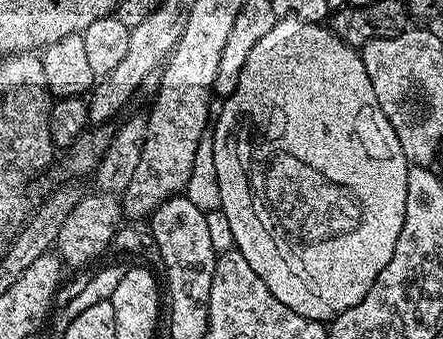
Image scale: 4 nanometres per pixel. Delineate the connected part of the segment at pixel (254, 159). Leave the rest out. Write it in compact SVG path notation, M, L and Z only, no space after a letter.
M284 16L276 19L273 30L269 30L269 34L265 34L265 38L261 38L261 42L257 42L257 46L253 46L248 60L245 61L245 70L241 70L241 82L237 82L237 90L232 96L226 97L222 104L223 109L220 110L219 117L217 117L217 112L213 120L215 137L211 140L211 168L215 171L215 188L219 191L219 204L223 207L223 216L227 219L231 240L235 243L232 244L234 251L240 252L245 258L245 262L249 262L249 266L253 266L257 278L261 278L261 282L265 282L265 286L269 286L269 294L273 294L273 298L277 298L277 302L289 306L289 310L293 310L293 314L301 314L301 318L310 320L324 322L334 320L336 316L349 310L349 306L357 306L365 298L365 294L369 294L369 286L373 286L373 282L377 282L377 274L381 274L381 270L385 270L385 266L389 266L389 258L393 258L393 250L397 250L397 238L401 235L401 222L405 222L405 182L409 165L405 158L405 150L401 150L401 142L397 142L397 134L393 134L393 126L389 126L389 118L385 118L385 110L381 110L381 106L377 102L377 94L373 94L373 82L369 82L369 74L365 74L365 62L362 55L345 42L341 42L341 38L337 38L337 34L333 34L330 27L313 22L301 22L292 16Z

